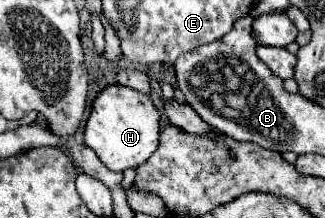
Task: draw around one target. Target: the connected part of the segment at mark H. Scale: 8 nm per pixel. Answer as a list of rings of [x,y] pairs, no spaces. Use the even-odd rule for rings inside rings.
[[[107,85],[93,101],[85,125],[85,145],[97,153],[101,163],[111,171],[125,171],[145,163],[159,143],[159,109],[147,93],[133,91],[125,85]]]

